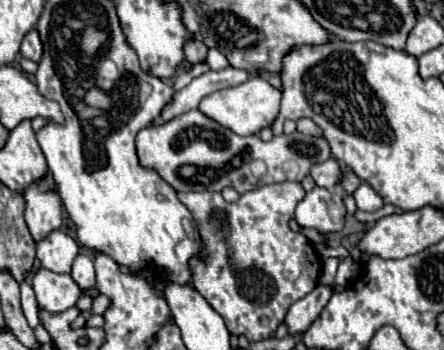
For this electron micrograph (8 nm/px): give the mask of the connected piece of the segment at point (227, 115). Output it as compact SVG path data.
M253 75L249 81L241 85L227 87L207 95L199 103L199 111L237 135L255 135L275 121L275 117L279 115L279 105L281 105L281 91L275 89L265 77Z

